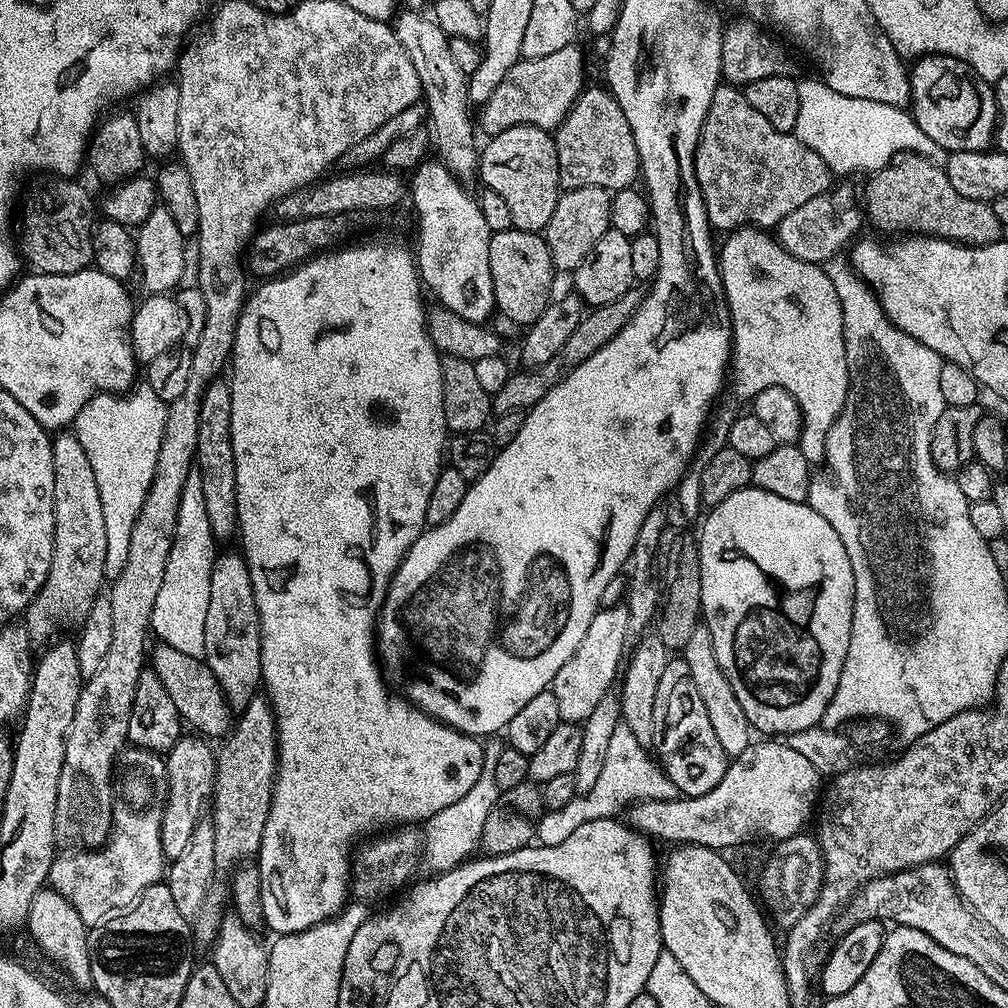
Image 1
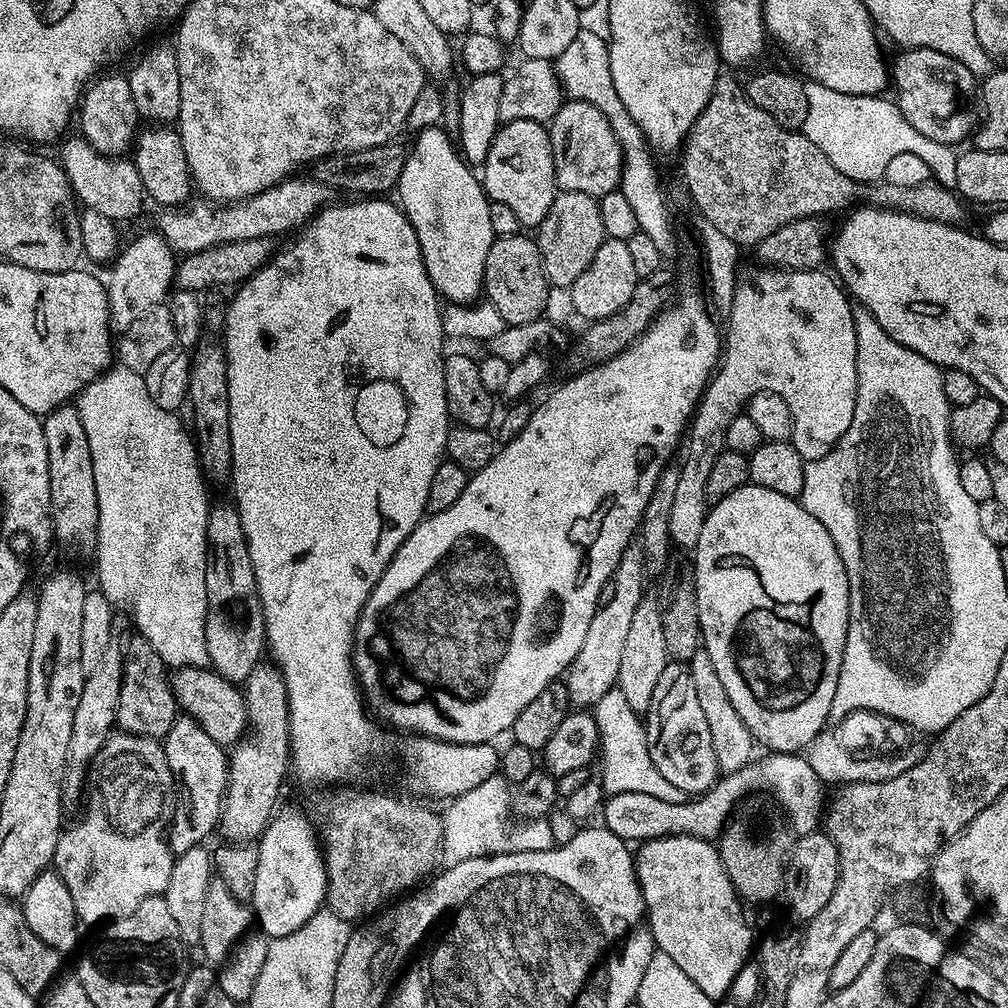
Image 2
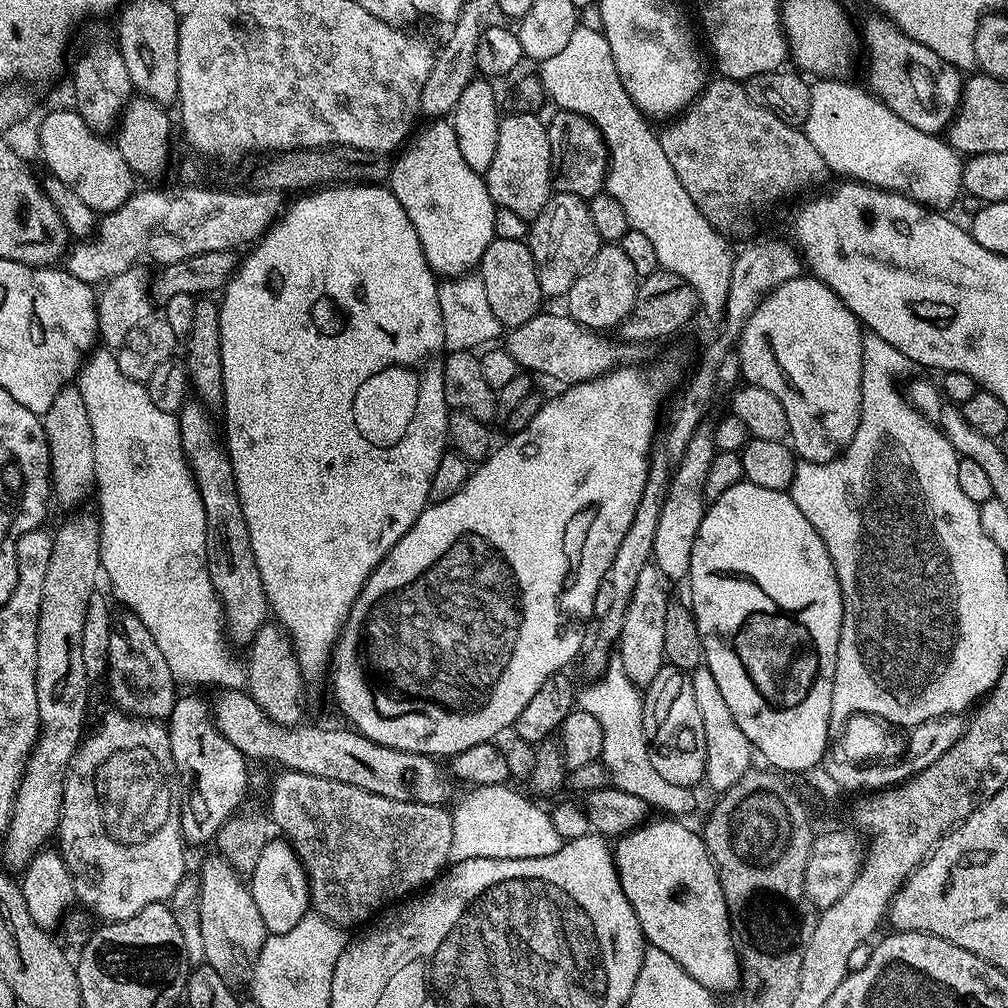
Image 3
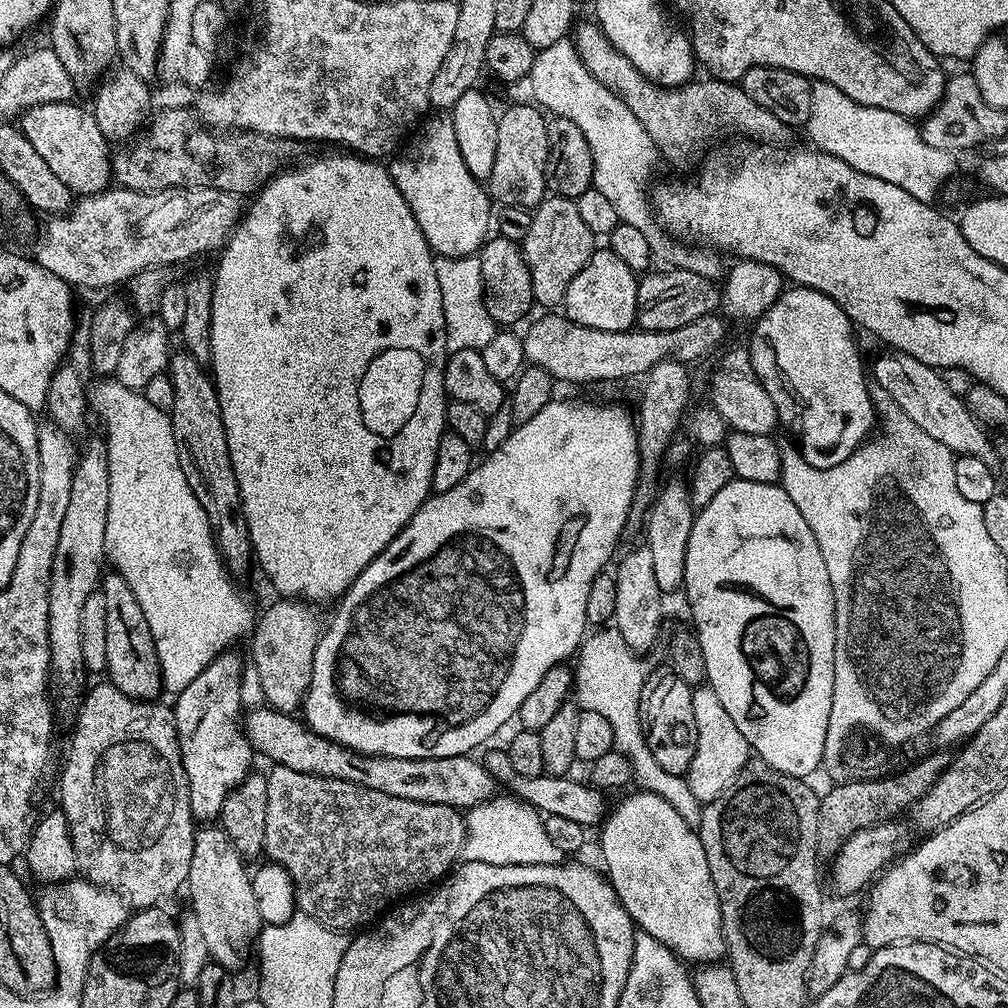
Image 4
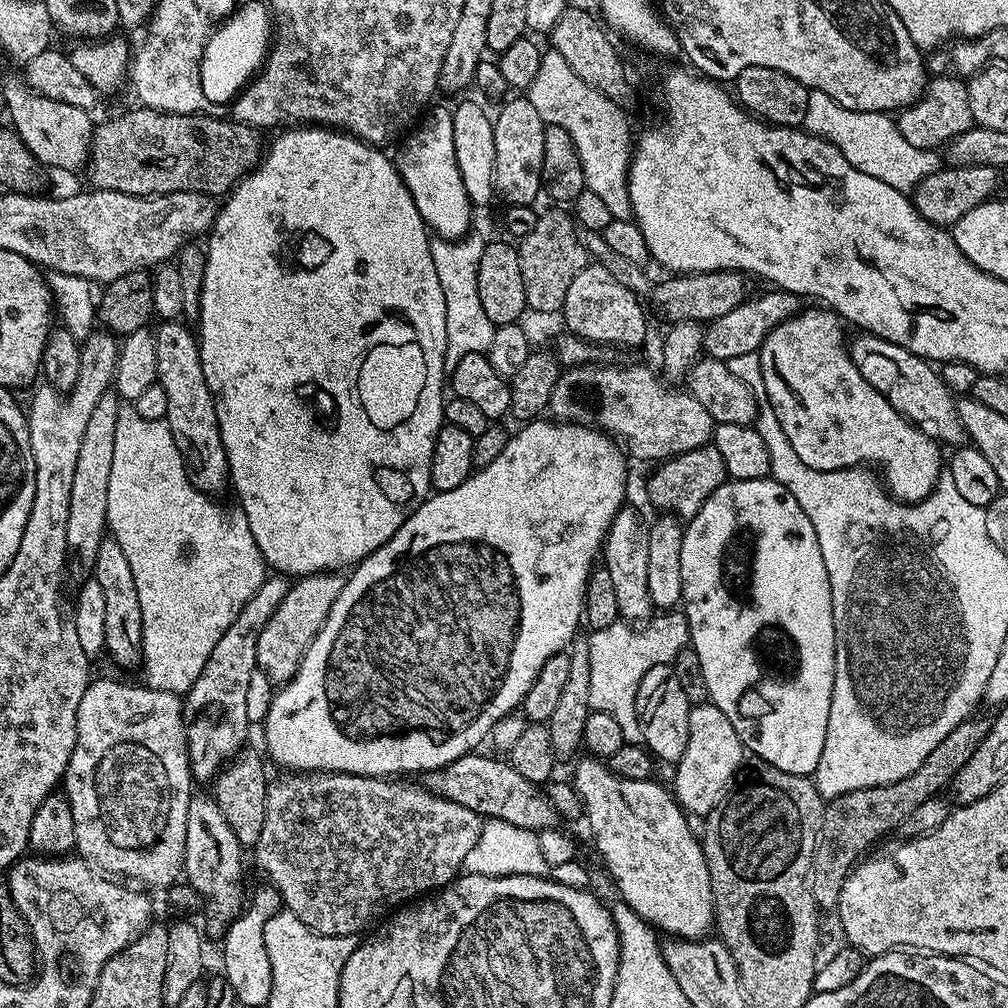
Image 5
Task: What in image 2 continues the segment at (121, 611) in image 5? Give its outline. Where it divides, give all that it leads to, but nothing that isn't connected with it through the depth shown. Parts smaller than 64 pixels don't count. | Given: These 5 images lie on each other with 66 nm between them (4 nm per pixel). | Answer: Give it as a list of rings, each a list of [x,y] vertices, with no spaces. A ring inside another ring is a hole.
[[[143,638],[129,646],[124,656],[124,681],[120,684],[120,697],[116,711],[117,725],[135,736],[149,736],[163,741],[178,715],[178,705],[172,693],[169,669],[164,660]]]

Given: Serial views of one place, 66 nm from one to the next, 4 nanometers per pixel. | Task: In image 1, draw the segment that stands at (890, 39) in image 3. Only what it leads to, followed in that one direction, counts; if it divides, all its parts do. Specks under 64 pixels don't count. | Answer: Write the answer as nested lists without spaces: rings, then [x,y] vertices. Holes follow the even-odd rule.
[[[922,56],[915,61],[917,72],[909,71],[908,81],[912,87],[910,115],[926,134],[926,138],[934,138],[945,153],[982,152],[991,149],[997,130],[996,93],[993,85],[981,82],[976,73],[958,58],[949,56]]]

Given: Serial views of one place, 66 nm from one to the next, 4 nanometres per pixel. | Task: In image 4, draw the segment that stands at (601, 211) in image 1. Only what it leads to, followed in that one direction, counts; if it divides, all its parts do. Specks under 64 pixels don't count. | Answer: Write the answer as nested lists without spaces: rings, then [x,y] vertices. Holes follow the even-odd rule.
[[[555,194],[545,195],[544,201],[532,212],[530,230],[522,242],[524,261],[530,270],[532,299],[544,310],[556,310],[564,303],[566,286],[574,282],[574,274],[586,266],[598,247],[597,237],[582,222],[575,199]]]

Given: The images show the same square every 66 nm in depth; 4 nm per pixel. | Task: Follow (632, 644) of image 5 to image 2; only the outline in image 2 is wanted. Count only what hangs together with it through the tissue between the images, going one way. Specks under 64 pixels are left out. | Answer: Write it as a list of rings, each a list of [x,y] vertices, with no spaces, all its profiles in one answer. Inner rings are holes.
[[[617,687],[611,688],[594,705],[596,725],[600,731],[600,746],[598,749],[599,763],[608,760],[608,768],[620,768],[620,791],[624,794],[627,791],[637,791],[643,794],[650,794],[651,797],[662,798],[664,802],[682,803],[686,794],[678,790],[678,786],[670,786],[662,774],[658,774],[658,766],[650,758],[648,749],[648,733],[643,719],[634,710],[630,710],[625,695],[621,694]]]

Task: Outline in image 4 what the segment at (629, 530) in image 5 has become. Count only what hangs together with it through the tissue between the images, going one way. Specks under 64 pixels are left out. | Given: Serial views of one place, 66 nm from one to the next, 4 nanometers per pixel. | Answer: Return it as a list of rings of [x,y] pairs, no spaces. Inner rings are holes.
[[[640,542],[637,548],[632,548],[624,557],[619,557],[620,565],[614,568],[618,599],[614,605],[614,627],[626,638],[626,644],[638,654],[648,654],[660,636],[660,619],[664,616],[665,597],[654,578],[654,565],[650,558],[647,543]]]

